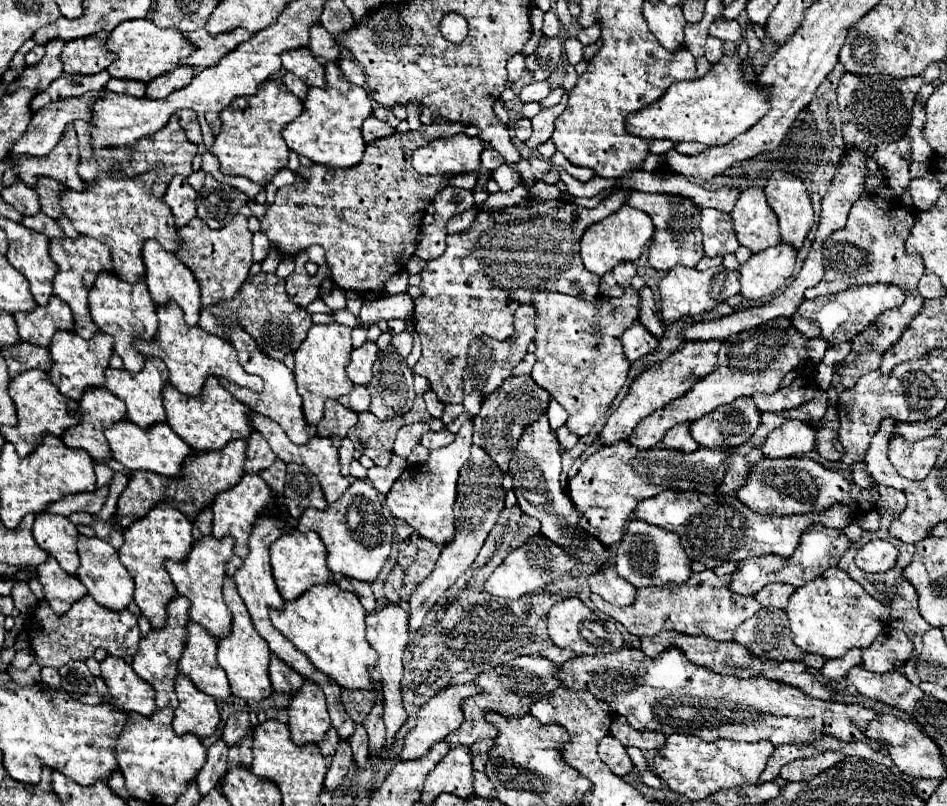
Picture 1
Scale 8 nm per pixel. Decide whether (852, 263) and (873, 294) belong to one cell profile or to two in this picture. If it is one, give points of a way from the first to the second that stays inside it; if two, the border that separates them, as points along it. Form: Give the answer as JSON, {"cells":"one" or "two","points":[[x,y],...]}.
{"cells":"two","points":[[804,300],[813,300],[825,295],[836,295],[852,286],[876,285],[877,283],[896,285],[908,294]]}

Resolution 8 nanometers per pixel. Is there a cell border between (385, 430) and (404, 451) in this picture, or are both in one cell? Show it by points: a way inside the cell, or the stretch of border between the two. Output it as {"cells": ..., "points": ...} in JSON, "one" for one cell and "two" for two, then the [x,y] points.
{"cells":"two","points":[[394,454],[393,449],[397,433],[403,427],[418,422],[429,424]]}

